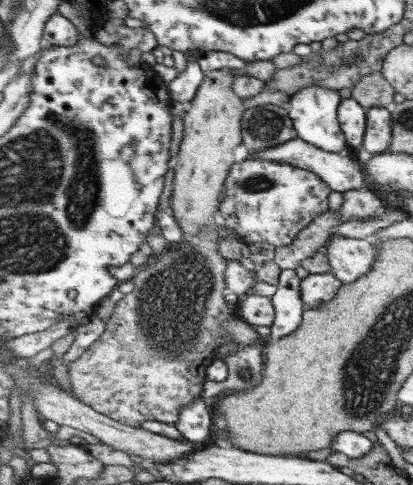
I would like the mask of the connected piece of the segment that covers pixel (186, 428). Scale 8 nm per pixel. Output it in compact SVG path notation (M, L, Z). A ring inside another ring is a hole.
M199 396L180 415L176 428L187 440L199 443L215 434L214 414L210 413L206 402Z

